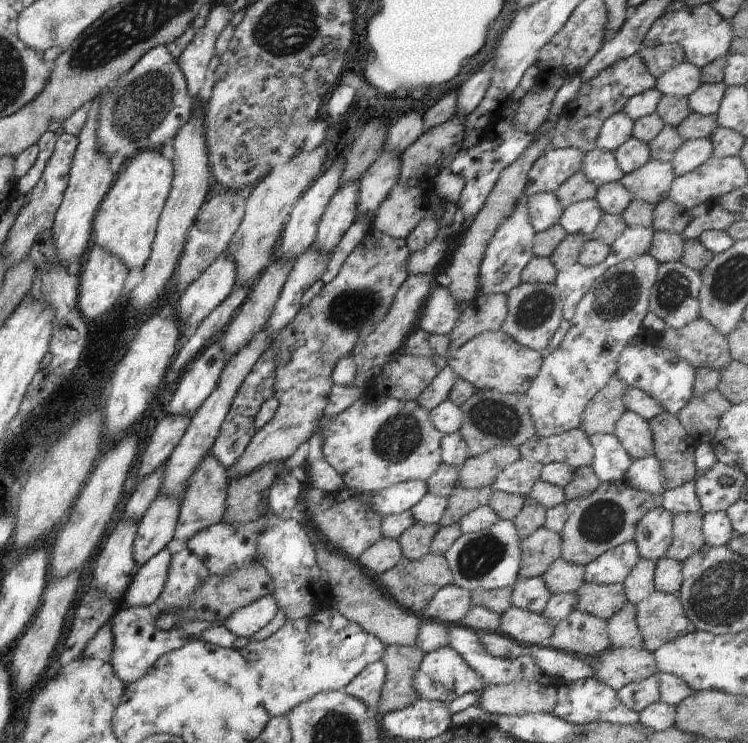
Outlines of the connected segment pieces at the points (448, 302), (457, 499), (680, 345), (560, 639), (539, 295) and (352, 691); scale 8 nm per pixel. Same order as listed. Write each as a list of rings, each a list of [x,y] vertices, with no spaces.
[[[440,281],[432,288],[420,314],[418,327],[428,334],[448,335],[462,316],[462,306]]]
[[[456,486],[448,496],[448,508],[438,525],[444,527],[456,524],[476,508],[487,506],[493,491],[491,487],[468,489]]]
[[[700,316],[682,328],[671,329],[667,327],[662,334],[662,347],[683,358],[695,369],[706,366],[720,371],[726,368],[728,362],[732,360],[727,337]]]
[[[572,611],[568,618],[555,626],[548,642],[550,648],[573,656],[595,657],[611,648],[607,626],[604,619],[582,611]]]
[[[522,282],[507,292],[506,300],[508,300],[506,302],[508,312],[501,330],[508,333],[508,336],[511,336],[518,344],[542,353],[564,319],[563,302],[560,300],[556,285]]]
[[[380,660],[366,666],[342,691],[358,700],[362,700],[368,708],[377,710],[380,694],[382,688],[384,688],[384,680],[386,680],[386,667]]]

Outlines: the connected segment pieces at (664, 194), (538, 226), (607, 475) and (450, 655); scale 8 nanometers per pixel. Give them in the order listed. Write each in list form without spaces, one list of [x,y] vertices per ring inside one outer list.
[[[650,159],[639,169],[624,174],[619,181],[634,199],[657,205],[669,198],[670,187],[675,177],[671,161]]]
[[[536,193],[529,196],[526,208],[536,232],[548,230],[558,223],[565,209],[554,193]]]
[[[596,433],[588,435],[594,450],[592,470],[601,483],[615,483],[625,478],[628,468],[632,466],[632,458],[613,434]]]
[[[450,645],[435,651],[425,653],[422,664],[412,680],[412,688],[418,692],[420,699],[444,702],[450,704],[456,698],[468,692],[480,693],[485,688],[485,682],[466,664],[466,660],[460,656]]]

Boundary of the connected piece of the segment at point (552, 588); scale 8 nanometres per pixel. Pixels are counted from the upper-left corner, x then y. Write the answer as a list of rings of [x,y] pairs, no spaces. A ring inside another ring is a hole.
[[[560,557],[541,577],[551,595],[577,593],[584,583],[584,568],[585,566],[570,564]]]

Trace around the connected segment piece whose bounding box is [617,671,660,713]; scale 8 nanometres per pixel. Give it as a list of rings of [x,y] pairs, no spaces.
[[[657,671],[644,680],[627,684],[618,690],[617,693],[622,704],[638,713],[660,701],[658,673]]]

